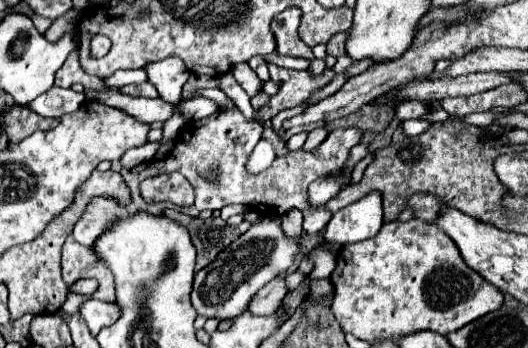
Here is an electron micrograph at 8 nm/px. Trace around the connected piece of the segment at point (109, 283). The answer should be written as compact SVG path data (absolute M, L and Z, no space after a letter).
M72 236L66 240L62 250L62 278L66 282L74 282L78 278L96 278L100 286L92 298L116 300L114 276L110 268L100 260L100 256L96 256L94 250L78 244Z

